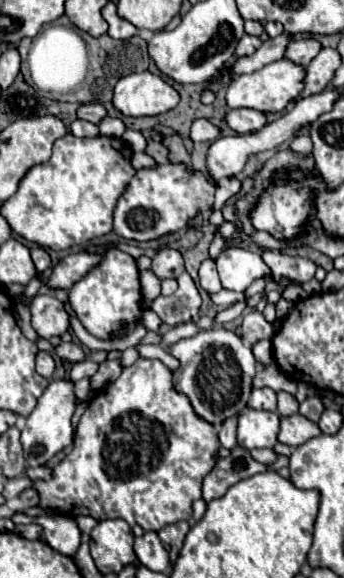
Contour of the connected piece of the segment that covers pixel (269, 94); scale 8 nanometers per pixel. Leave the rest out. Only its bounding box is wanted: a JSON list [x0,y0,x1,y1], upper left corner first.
[227,59,305,115]

